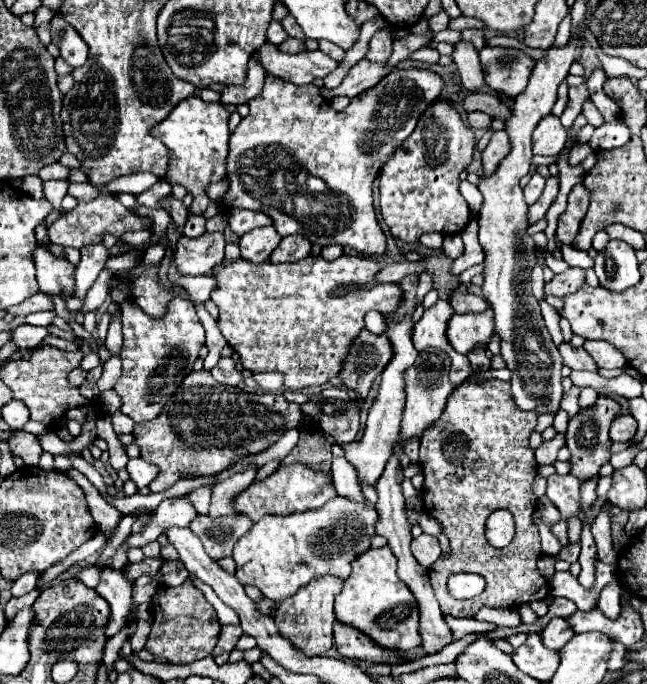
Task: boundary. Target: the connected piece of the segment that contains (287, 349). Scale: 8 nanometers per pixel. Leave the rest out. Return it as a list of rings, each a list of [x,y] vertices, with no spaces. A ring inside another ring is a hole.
[[[307,256],[301,264],[249,264],[239,258],[215,274],[217,288],[211,300],[219,308],[219,328],[229,346],[239,354],[243,368],[251,372],[281,372],[283,386],[299,390],[325,384],[329,378],[337,376],[349,344],[357,336],[357,330],[363,328],[365,312],[377,310],[389,314],[397,308],[401,290],[397,284],[377,284],[373,276],[379,270],[379,262],[365,256],[341,256],[333,262],[321,256]],[[331,300],[339,300],[339,310]]]

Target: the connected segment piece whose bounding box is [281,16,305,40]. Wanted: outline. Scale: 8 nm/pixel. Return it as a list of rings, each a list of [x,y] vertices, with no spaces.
[[[285,16],[285,18],[281,20],[281,26],[285,28],[285,32],[287,32],[291,38],[299,38],[299,40],[305,38],[305,34],[301,32],[301,28],[299,28],[299,24],[293,20],[293,16]]]

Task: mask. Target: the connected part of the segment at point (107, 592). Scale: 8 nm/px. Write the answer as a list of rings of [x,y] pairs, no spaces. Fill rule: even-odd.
[[[105,566],[101,570],[99,586],[95,588],[111,606],[111,620],[107,624],[105,634],[111,638],[119,632],[119,628],[127,622],[127,614],[131,608],[131,582],[125,578],[123,572]]]

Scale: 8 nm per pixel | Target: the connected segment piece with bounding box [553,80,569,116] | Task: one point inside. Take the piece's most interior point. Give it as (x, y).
(559, 106)

